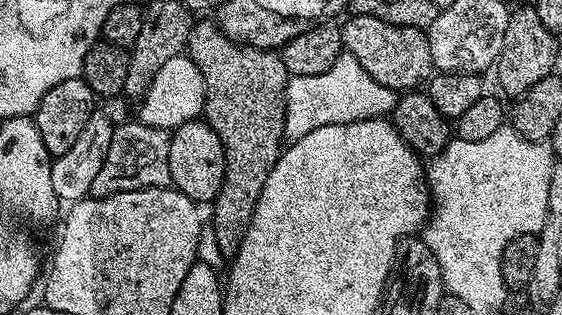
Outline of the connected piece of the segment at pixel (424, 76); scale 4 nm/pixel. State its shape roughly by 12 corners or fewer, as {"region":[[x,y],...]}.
{"region":[[351,16],[343,47],[396,94],[433,75],[426,31]]}

